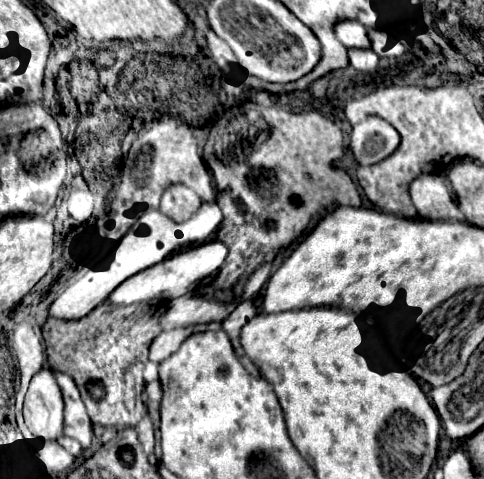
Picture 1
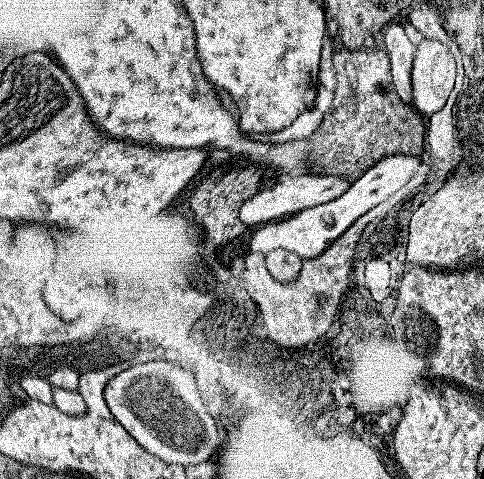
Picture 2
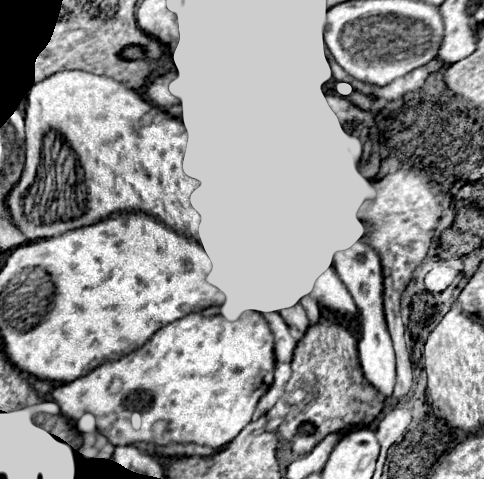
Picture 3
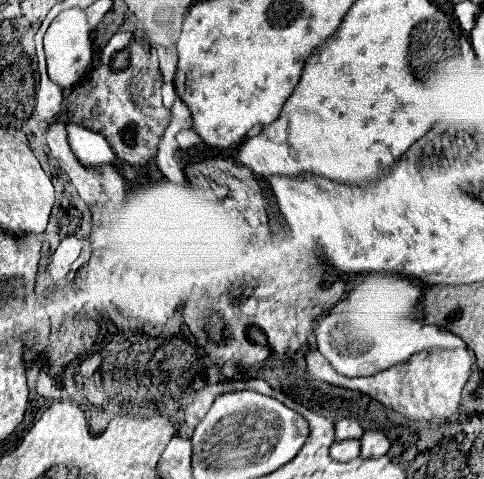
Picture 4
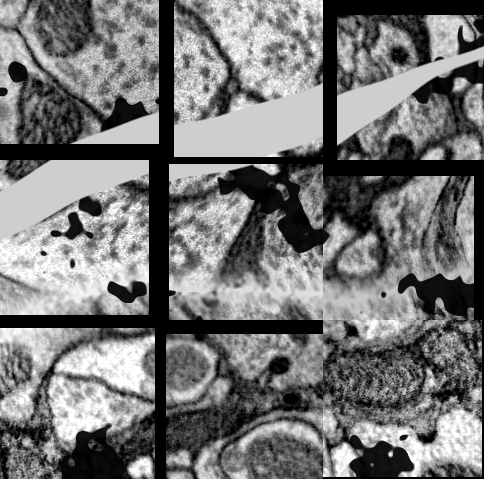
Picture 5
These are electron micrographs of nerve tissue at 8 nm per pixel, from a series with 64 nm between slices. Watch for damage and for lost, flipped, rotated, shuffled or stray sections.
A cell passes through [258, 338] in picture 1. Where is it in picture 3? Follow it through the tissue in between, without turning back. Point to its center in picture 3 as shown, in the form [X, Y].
[115, 281]

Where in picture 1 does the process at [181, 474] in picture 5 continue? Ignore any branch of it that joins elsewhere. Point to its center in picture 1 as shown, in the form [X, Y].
[353, 34]

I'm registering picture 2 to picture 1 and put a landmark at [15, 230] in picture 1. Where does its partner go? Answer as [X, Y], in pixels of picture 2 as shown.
[445, 255]

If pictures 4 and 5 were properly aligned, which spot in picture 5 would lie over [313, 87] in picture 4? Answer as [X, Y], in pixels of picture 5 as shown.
[199, 56]

